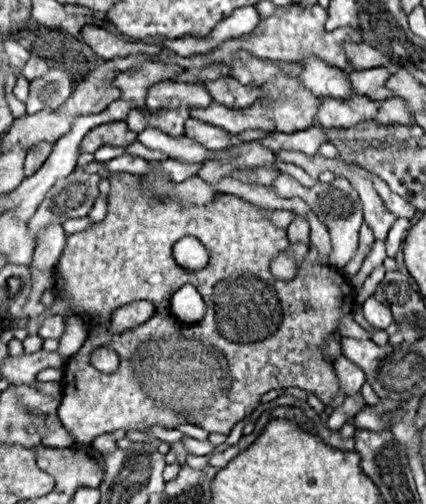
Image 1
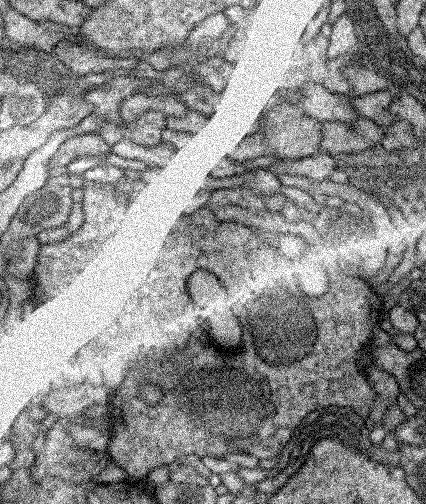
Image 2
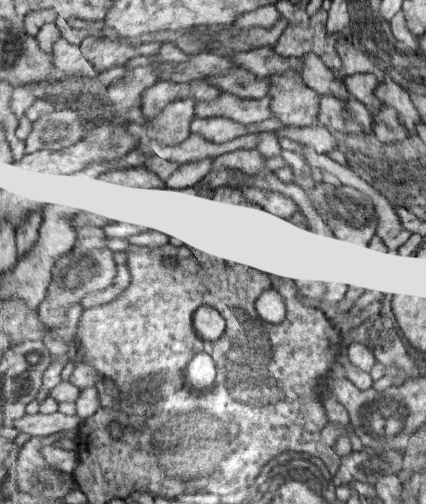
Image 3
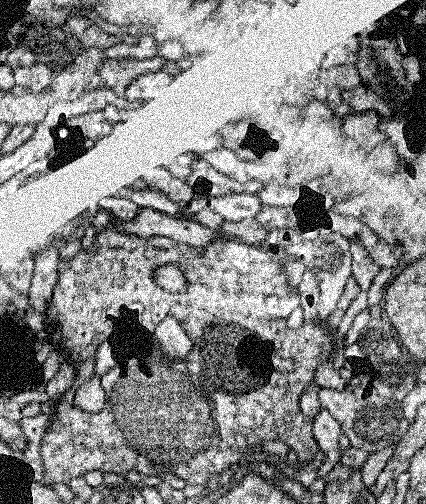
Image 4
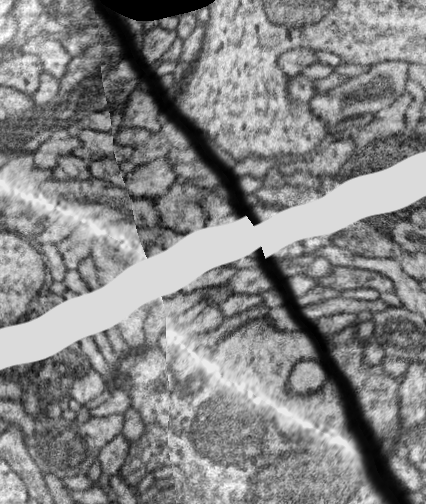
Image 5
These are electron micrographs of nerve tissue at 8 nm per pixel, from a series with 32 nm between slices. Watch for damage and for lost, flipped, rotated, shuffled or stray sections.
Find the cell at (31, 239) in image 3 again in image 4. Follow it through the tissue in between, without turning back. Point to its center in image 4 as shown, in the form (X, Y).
(19, 135)

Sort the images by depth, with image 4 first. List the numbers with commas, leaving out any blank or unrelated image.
4, 5, 1, 2, 3

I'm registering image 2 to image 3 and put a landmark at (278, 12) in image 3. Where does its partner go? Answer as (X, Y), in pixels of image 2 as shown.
(226, 18)

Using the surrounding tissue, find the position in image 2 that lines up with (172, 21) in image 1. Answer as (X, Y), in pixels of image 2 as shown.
(147, 36)

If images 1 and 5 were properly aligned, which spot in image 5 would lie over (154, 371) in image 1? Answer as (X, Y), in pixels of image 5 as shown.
(335, 480)

